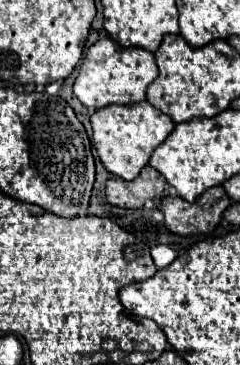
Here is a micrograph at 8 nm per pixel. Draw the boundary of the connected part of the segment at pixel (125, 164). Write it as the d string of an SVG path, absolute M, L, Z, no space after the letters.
M143 100L139 104L125 104L125 106L111 104L111 106L99 108L91 116L91 126L93 126L95 150L103 166L107 168L107 172L123 180L133 180L141 172L141 168L149 162L153 150L175 128L175 122L161 110L153 108L147 100Z

